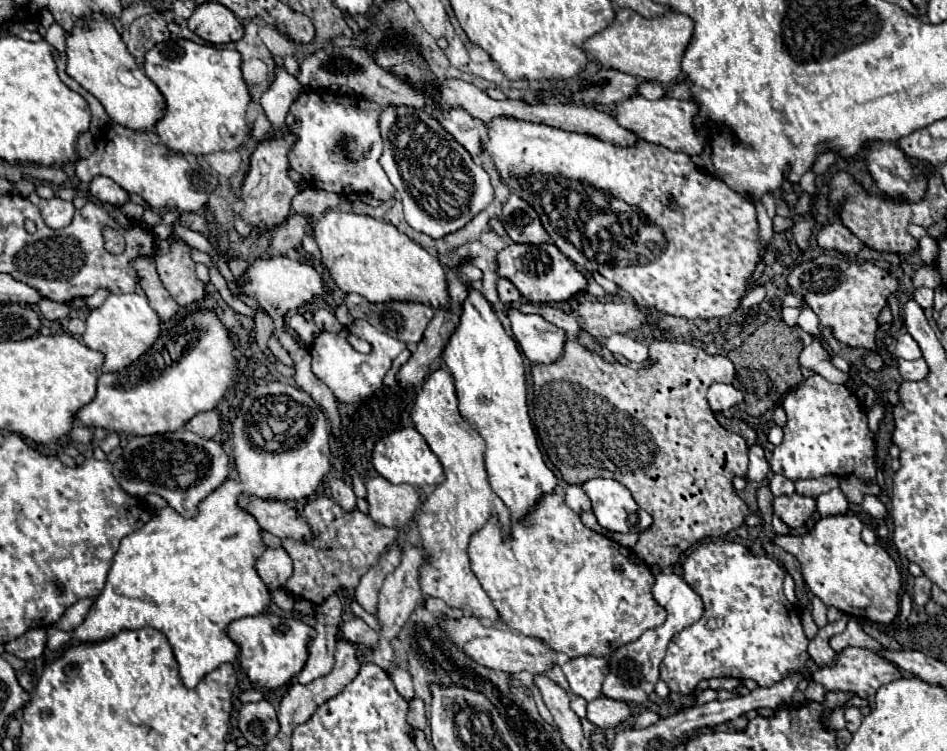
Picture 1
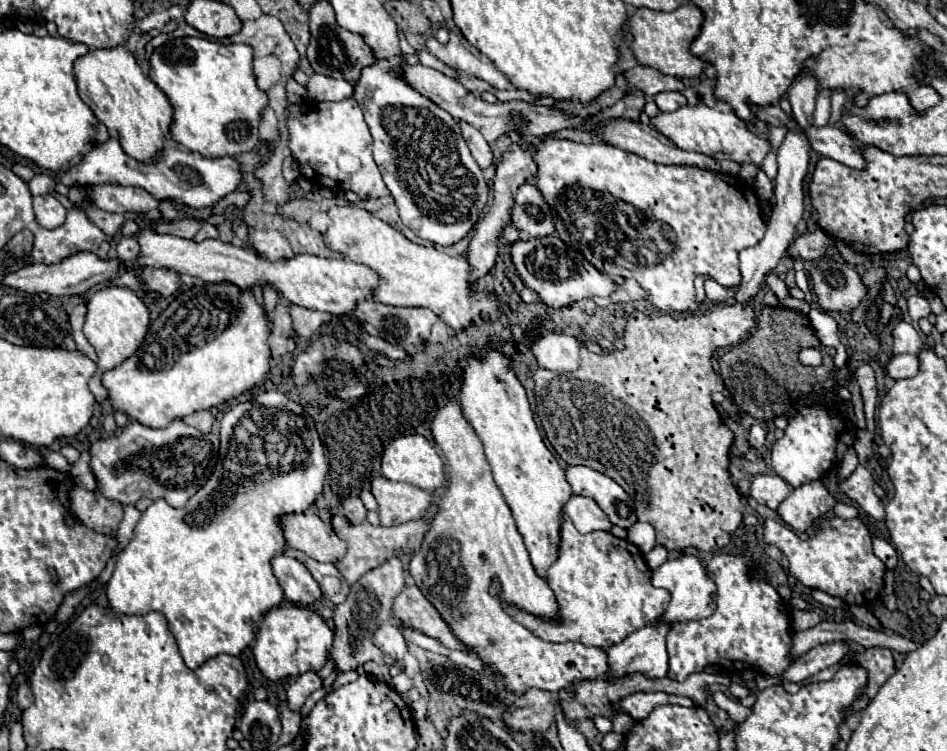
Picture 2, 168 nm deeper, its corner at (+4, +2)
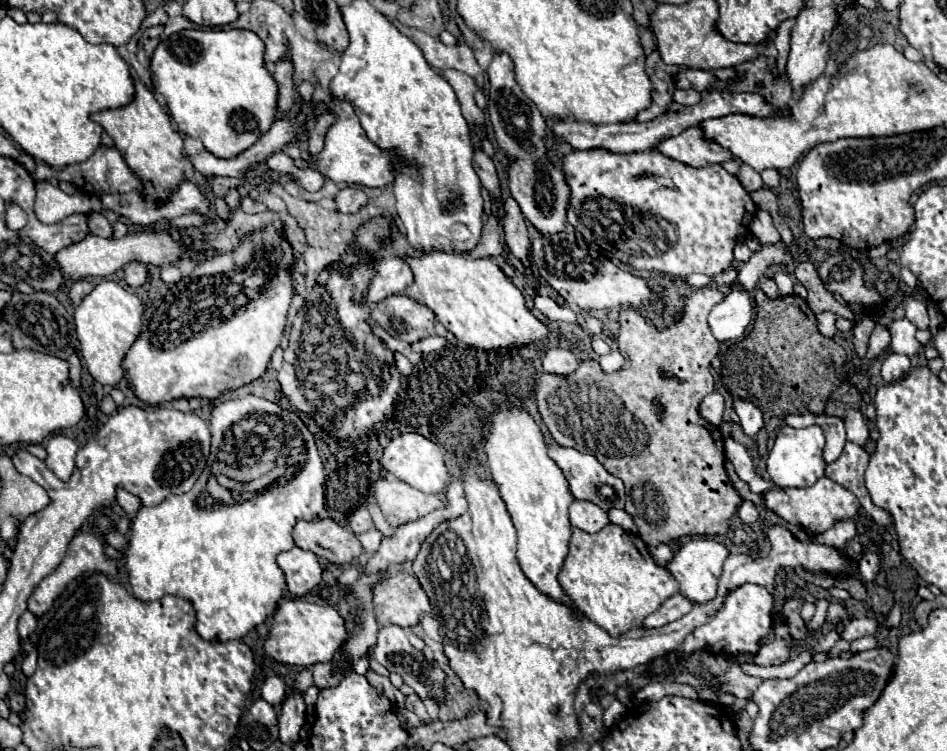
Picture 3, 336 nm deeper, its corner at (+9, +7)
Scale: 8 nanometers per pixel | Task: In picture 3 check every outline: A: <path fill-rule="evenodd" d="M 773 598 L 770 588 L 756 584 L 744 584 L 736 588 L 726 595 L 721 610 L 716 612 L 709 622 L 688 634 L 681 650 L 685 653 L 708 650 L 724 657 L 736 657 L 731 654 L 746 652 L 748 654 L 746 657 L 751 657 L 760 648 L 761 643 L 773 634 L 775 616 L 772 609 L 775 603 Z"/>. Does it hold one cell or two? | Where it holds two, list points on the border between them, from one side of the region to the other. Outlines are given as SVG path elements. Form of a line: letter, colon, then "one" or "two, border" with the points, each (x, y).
A: one

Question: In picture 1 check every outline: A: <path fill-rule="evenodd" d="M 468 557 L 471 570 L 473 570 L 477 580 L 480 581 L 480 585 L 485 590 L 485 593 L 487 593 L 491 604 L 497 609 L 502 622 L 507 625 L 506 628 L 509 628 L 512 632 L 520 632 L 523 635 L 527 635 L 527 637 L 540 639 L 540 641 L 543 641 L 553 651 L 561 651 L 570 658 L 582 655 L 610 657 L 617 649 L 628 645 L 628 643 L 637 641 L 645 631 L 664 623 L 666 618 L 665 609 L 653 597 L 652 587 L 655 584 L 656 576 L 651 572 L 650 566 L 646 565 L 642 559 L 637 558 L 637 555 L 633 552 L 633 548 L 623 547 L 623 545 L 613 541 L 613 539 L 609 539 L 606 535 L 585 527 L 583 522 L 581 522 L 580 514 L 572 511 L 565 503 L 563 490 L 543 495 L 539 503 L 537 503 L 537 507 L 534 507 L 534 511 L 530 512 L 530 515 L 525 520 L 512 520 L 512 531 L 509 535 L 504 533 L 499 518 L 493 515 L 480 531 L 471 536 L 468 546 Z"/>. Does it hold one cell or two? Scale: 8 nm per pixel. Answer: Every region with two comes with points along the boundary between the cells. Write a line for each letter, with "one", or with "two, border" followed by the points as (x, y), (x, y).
A: one

